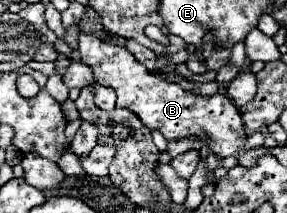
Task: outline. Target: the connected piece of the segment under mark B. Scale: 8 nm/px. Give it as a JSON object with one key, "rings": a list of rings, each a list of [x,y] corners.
{"rings":[[[79,34],[81,60],[91,66],[95,78],[103,86],[111,86],[117,94],[117,106],[131,110],[149,130],[159,130],[165,140],[201,138],[213,154],[235,156],[247,140],[239,108],[223,94],[199,96],[185,92],[179,84],[167,82],[159,74],[151,74],[125,46],[101,42],[93,34]]]}

